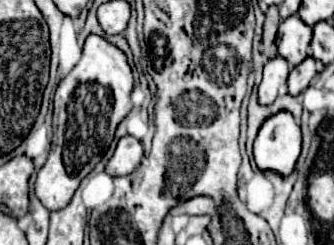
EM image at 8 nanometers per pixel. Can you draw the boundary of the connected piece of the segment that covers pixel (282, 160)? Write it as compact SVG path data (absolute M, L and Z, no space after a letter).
M280 112L262 124L254 140L254 160L260 170L272 170L286 178L300 156L300 144L300 126L292 114Z

